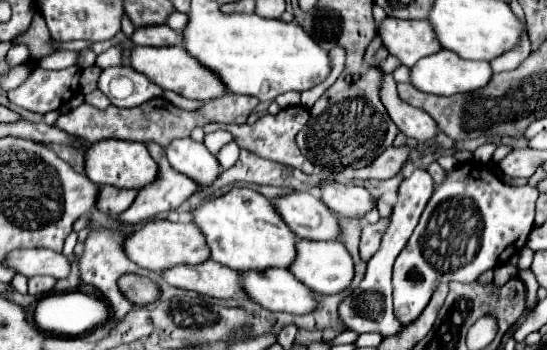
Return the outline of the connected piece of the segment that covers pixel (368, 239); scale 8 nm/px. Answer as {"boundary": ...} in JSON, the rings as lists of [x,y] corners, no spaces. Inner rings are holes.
{"boundary":[[[381,218],[377,224],[367,224],[367,226],[363,226],[363,236],[361,236],[359,252],[361,252],[361,258],[363,258],[365,262],[369,262],[369,260],[373,258],[373,254],[379,250],[381,238],[383,238],[387,226],[389,226],[389,220],[387,220],[387,218]]]}

